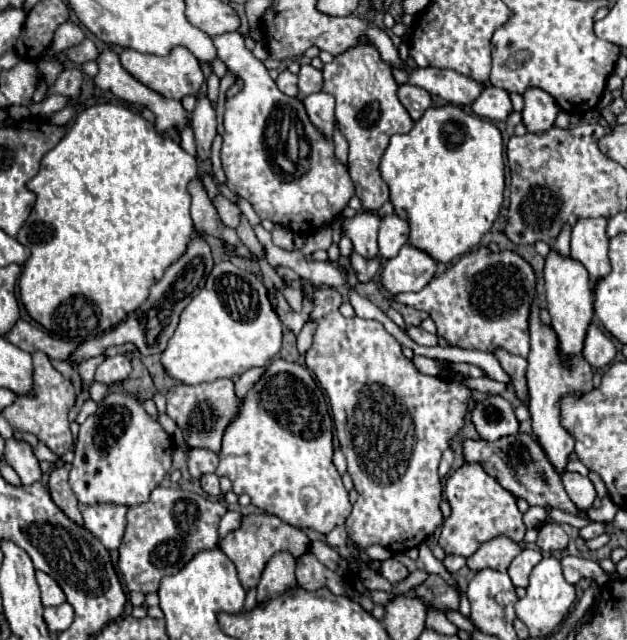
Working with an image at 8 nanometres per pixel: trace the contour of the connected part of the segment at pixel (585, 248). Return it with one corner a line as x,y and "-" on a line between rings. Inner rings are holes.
583,218
577,220
577,224
573,226
571,258
587,268
591,284
597,284
611,272
611,264
607,258
609,238
605,234
605,228
605,218

